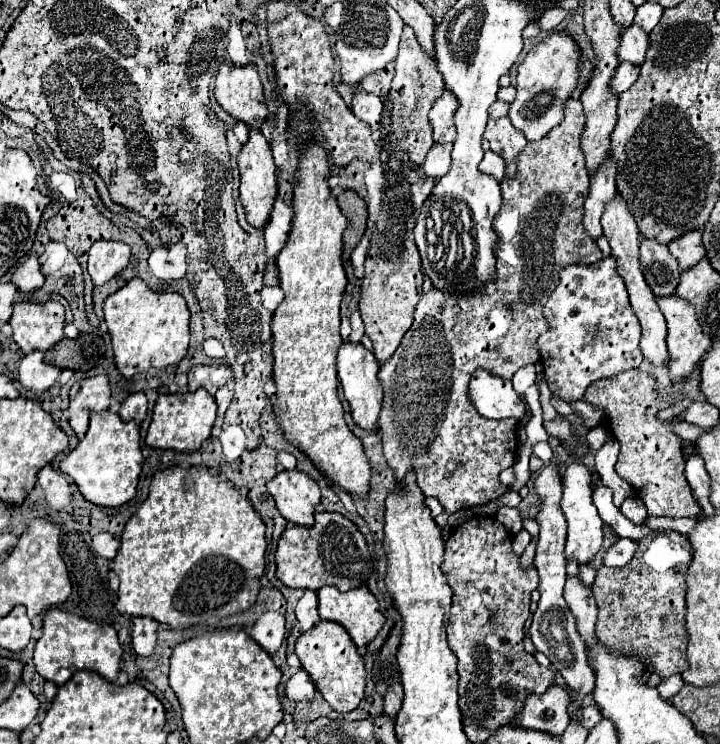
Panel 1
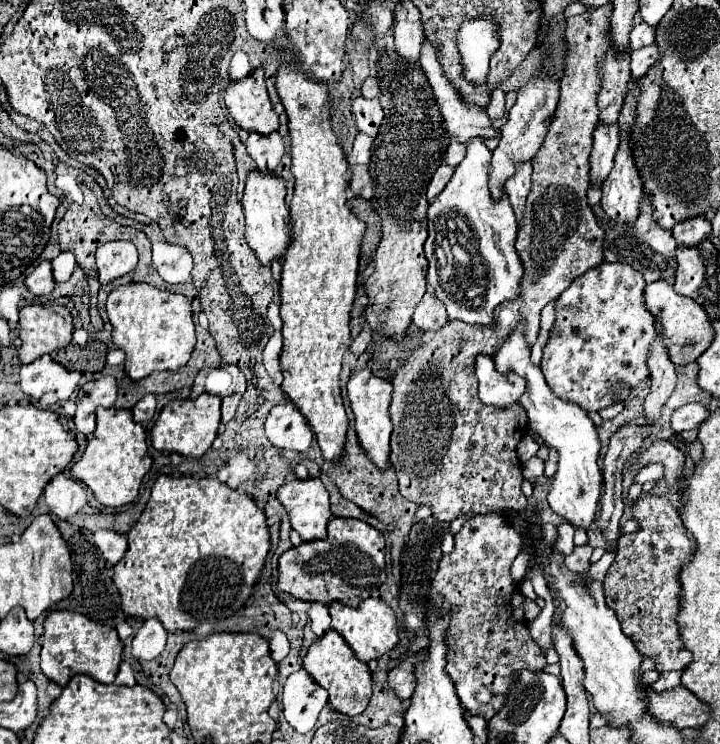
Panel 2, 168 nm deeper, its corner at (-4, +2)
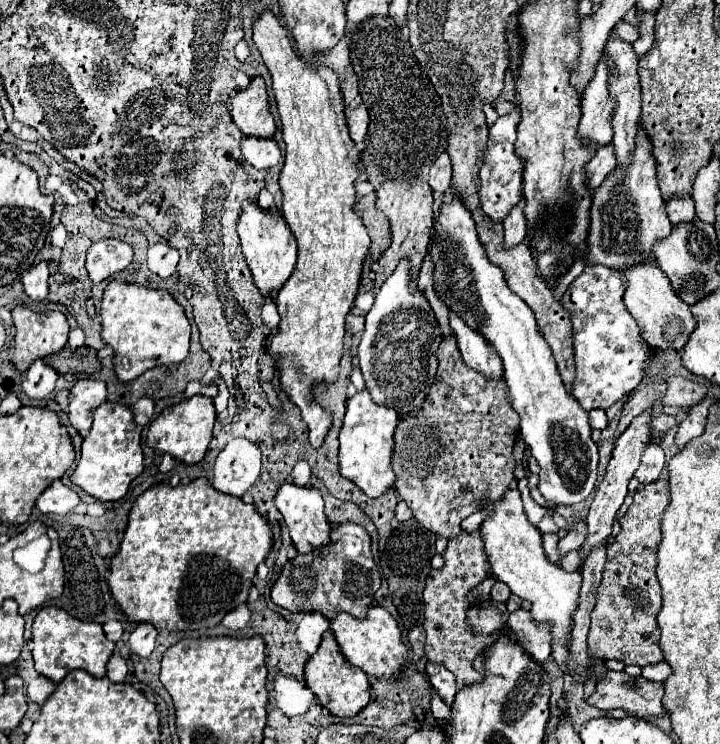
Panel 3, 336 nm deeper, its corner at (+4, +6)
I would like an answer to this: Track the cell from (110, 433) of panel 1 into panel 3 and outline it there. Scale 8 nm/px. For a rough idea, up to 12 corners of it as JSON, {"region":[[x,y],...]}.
{"region":[[105,401],[71,483],[121,499],[143,471],[127,405]]}

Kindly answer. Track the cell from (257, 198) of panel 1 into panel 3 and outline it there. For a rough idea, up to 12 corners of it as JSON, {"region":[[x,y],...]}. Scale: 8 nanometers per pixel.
{"region":[[243,205],[245,263],[263,297],[293,273],[295,237],[283,217]]}

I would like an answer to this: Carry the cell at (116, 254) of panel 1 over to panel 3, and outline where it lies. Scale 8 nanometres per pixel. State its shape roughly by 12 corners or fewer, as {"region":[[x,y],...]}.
{"region":[[103,239],[87,251],[87,273],[101,283],[133,259],[125,241]]}

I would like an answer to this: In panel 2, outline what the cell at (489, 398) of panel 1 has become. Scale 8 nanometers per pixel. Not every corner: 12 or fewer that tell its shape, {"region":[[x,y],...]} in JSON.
{"region":[[479,355],[475,373],[483,405],[505,409],[525,393],[525,379],[499,373]]}

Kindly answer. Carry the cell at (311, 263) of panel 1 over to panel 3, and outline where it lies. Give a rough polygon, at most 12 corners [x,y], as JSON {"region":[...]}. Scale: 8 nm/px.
{"region":[[269,9],[253,41],[287,145],[299,249],[271,355],[311,445],[331,419],[345,317],[371,247],[337,73]]}

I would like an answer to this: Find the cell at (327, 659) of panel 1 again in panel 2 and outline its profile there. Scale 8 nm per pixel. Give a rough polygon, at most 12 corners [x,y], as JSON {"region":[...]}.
{"region":[[329,629],[305,671],[345,715],[371,699],[371,671]]}

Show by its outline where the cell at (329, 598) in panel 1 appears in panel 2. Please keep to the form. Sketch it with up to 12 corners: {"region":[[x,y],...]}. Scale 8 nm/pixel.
{"region":[[367,597],[329,605],[331,627],[365,663],[399,641],[395,613]]}

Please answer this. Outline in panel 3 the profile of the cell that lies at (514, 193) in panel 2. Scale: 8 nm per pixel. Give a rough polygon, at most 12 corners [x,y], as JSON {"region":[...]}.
{"region":[[521,199],[503,221],[509,249],[525,241],[527,225]]}

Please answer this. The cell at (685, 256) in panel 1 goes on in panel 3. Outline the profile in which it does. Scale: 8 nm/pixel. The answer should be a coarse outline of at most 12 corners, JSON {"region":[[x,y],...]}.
{"region":[[691,195],[671,197],[667,213],[673,225],[691,221]]}

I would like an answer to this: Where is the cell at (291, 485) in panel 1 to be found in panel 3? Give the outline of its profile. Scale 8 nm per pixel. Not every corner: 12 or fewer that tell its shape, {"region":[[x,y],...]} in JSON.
{"region":[[283,483],[275,505],[297,553],[325,547],[331,523],[315,487]]}

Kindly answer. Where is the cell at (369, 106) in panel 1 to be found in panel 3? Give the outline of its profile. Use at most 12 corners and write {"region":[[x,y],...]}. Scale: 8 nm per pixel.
{"region":[[365,105],[347,117],[349,133],[355,143],[367,135],[369,113]]}

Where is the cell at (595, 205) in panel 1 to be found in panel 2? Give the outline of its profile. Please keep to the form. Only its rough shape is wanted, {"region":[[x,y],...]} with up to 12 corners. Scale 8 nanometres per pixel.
{"region":[[597,125],[591,151],[591,185],[613,169],[621,143],[617,125]]}

